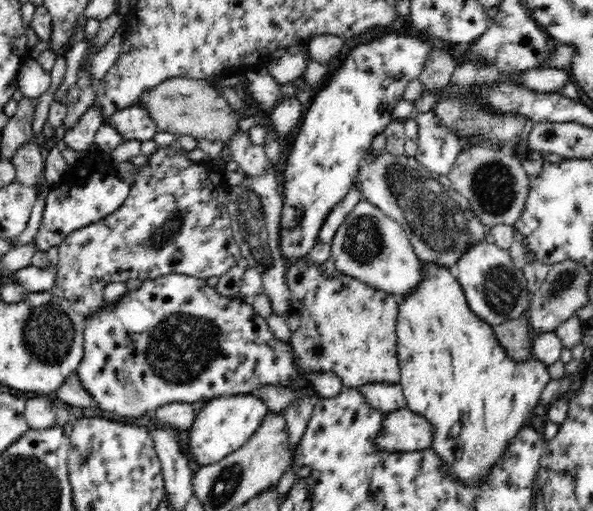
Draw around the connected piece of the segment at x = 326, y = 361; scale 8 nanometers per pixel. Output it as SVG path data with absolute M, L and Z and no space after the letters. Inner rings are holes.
M334 258L313 264L305 259L288 265L286 283L290 290L288 308L291 346L298 356L305 374L334 373L346 389L358 389L368 382L396 384L400 380L400 365L397 352L396 318L401 297L374 290L350 276L342 275L336 268Z

